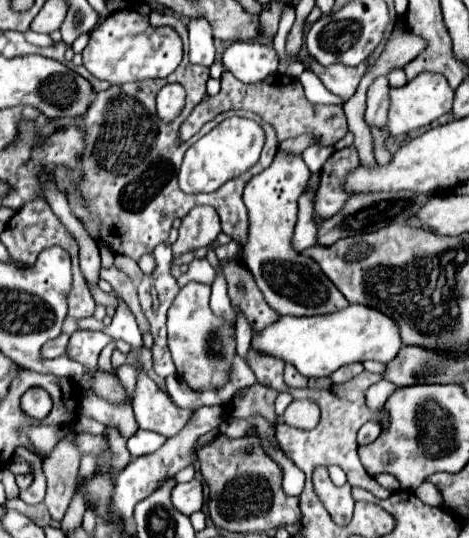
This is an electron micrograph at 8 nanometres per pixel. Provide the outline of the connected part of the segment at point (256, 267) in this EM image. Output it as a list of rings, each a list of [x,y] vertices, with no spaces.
[[[279,150],[271,166],[253,176],[243,190],[243,202],[249,210],[249,240],[243,246],[243,262],[247,262],[247,268],[255,274],[255,282],[267,304],[279,314],[289,316],[331,314],[349,304],[335,284],[321,274],[315,260],[303,258],[291,248],[291,236],[297,222],[297,198],[303,194],[309,176],[311,172],[301,154]]]

